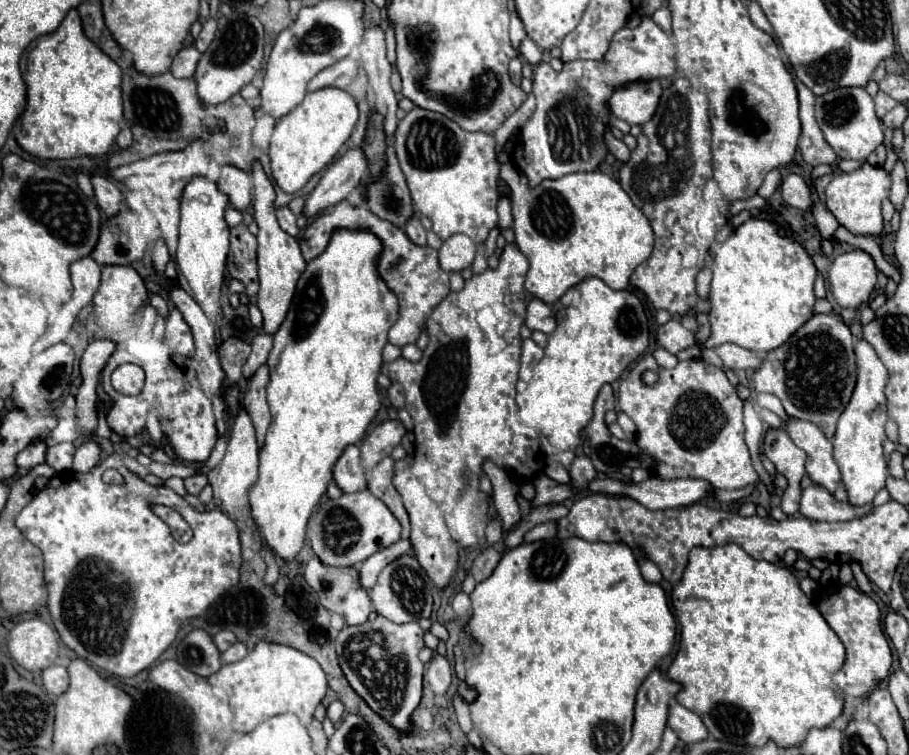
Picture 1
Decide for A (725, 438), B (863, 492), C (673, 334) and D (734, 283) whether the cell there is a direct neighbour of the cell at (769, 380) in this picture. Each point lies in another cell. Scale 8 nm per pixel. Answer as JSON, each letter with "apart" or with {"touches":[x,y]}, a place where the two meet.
{"A":"apart","B":{"touches":[852,391]},"C":"apart","D":{"touches":[788,337]}}

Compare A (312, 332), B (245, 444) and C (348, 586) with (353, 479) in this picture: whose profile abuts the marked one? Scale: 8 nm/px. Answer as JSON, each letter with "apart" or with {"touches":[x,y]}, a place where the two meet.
{"A":{"touches":[338,458]},"B":"apart","C":"apart"}

